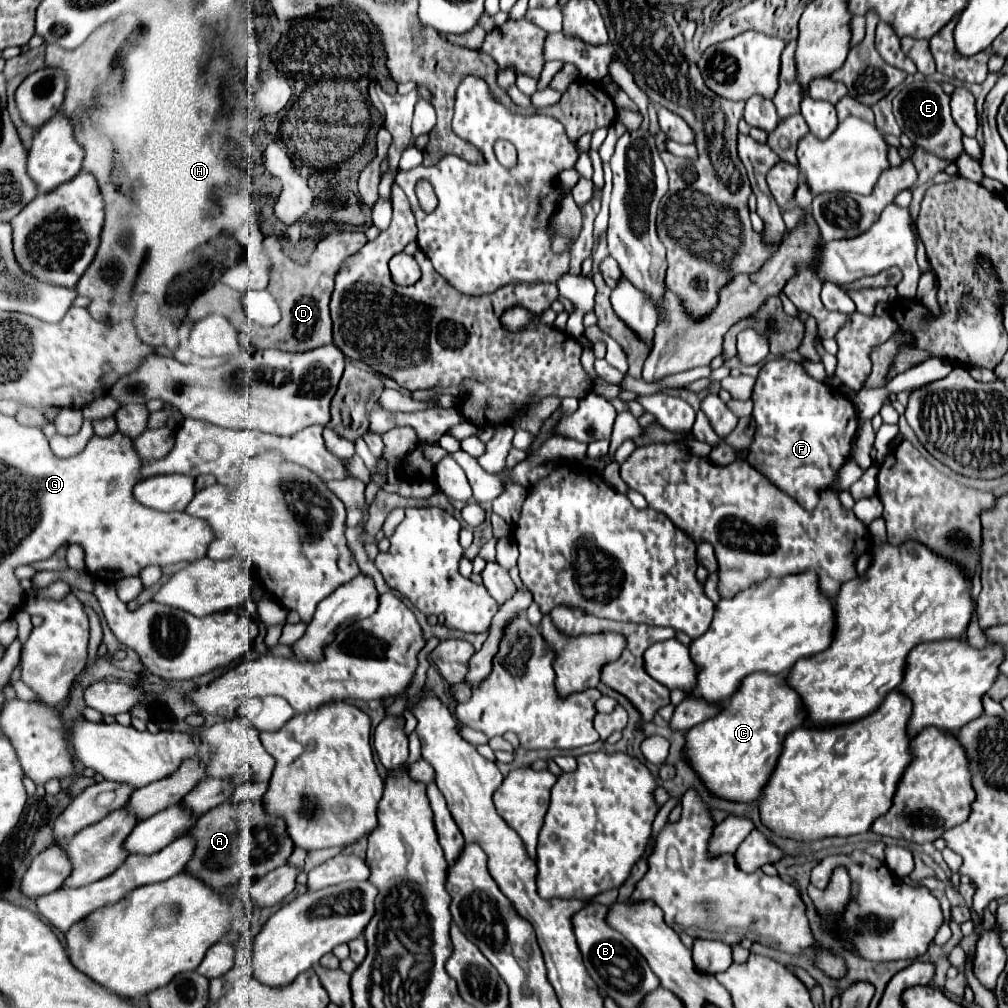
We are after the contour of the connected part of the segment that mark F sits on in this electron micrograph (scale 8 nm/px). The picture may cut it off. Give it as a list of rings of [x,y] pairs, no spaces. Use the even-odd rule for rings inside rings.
[[[786,359],[768,361],[754,385],[752,417],[756,433],[746,461],[804,509],[814,509],[824,491],[838,489],[838,473],[848,463],[852,451],[856,431],[850,431],[848,437],[846,429],[848,423],[856,425],[858,417],[852,401],[844,403],[840,395],[844,395],[840,389],[826,387],[826,383],[812,379],[798,363]]]

